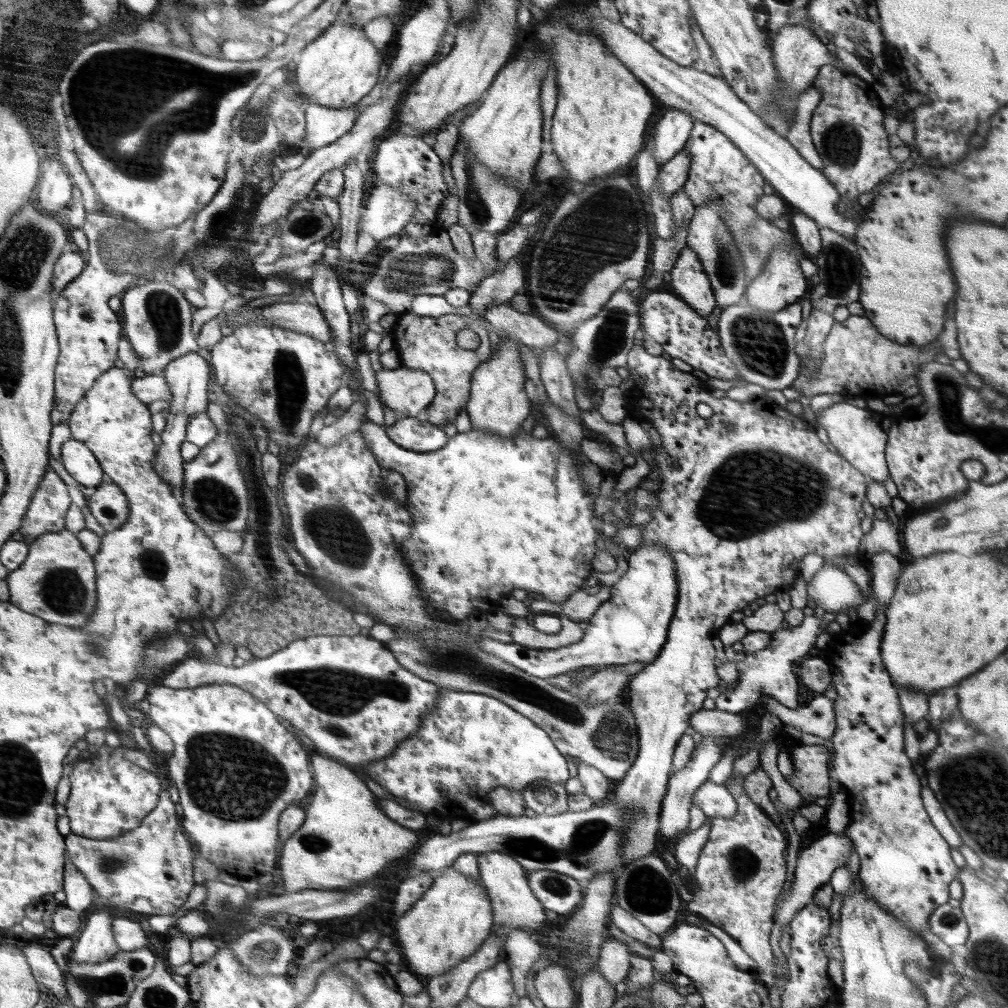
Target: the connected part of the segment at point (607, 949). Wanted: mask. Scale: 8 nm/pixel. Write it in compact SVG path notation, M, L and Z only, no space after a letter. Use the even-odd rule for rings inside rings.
M610 938L600 949L596 960L597 969L602 971L603 977L612 986L617 986L620 981L626 978L630 957L634 954L622 942Z

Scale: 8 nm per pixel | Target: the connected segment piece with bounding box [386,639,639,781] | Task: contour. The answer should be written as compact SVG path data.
M392 639L386 645L392 646L392 650L396 650L396 658L400 658L400 662L404 662L404 666L408 666L408 671L412 670L412 674L418 675L422 679L431 680L443 689L477 691L480 694L493 695L507 703L508 706L515 708L520 714L527 715L529 719L533 719L540 727L543 727L564 754L568 754L575 761L581 760L591 764L608 778L622 780L627 776L628 770L631 769L638 756L639 733L635 715L632 713L631 707L620 704L624 700L611 699L600 704L584 702L573 691L564 691L554 687L554 684L548 684L546 679L542 680L542 678L526 674L512 666L512 663L484 652L480 647L475 648L474 645L463 647L462 645L436 643L432 646L432 644L424 644L414 639Z

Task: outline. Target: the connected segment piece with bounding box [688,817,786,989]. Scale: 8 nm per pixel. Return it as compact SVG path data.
M713 817L708 842L702 847L698 857L695 873L698 890L693 893L693 900L688 903L688 909L718 926L728 933L742 947L744 952L756 962L756 976L766 985L767 989L774 984L774 968L772 968L772 946L768 944L768 936L772 930L774 902L780 894L786 880L786 860L784 860L784 834L776 826L738 826L732 818Z

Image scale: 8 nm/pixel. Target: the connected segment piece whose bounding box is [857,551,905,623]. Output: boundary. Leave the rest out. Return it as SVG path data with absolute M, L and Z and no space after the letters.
M886 551L876 552L869 560L873 572L872 597L857 607L857 614L863 623L870 622L876 613L884 611L893 597L898 577L905 561Z

